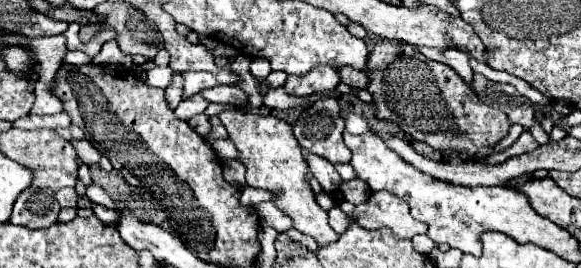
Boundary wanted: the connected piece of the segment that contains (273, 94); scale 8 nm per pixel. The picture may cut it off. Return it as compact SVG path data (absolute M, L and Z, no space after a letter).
M278 87L278 89L264 89L264 105L266 107L272 107L272 109L292 109L292 107L300 107L306 103L306 99L298 99L298 97L292 97L284 91L284 87Z

